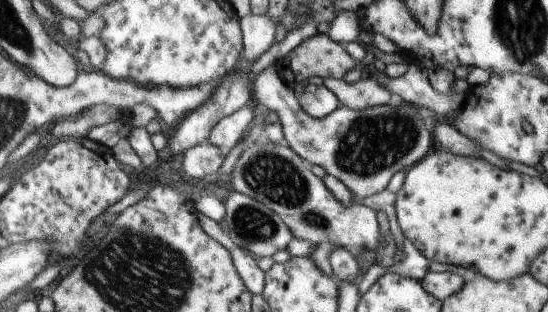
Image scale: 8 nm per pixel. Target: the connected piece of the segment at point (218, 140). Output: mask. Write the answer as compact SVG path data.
M253 106L240 108L213 126L207 142L226 152L230 151L231 148L239 146L239 142L247 136L253 118L255 118Z

